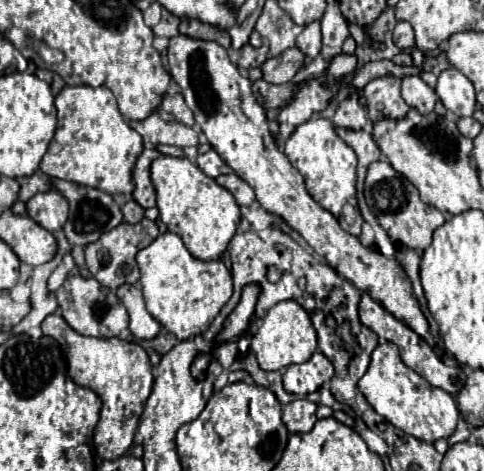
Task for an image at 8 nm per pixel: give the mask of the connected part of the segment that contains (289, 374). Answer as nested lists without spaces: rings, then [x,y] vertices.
[[[316,351],[306,363],[290,365],[284,369],[284,389],[292,395],[306,397],[320,389],[322,383],[330,381],[332,375],[332,363],[320,351]]]

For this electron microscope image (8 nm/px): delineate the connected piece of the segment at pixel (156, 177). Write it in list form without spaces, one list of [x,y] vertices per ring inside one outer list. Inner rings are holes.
[[[158,157],[152,163],[152,183],[158,195],[156,207],[160,209],[160,221],[168,231],[178,233],[186,249],[200,261],[220,259],[240,223],[240,207],[234,195],[206,177],[186,157]]]

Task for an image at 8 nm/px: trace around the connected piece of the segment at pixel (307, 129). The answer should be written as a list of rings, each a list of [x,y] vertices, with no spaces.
[[[314,117],[298,125],[284,145],[284,155],[304,177],[306,191],[312,199],[334,217],[340,217],[346,203],[356,205],[356,157],[354,151],[334,133],[334,123],[330,119]]]

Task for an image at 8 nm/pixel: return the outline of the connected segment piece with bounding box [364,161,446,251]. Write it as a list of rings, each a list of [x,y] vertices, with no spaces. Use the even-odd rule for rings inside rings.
[[[374,161],[368,165],[364,197],[366,197],[370,213],[384,227],[384,231],[390,235],[390,239],[400,241],[406,247],[416,249],[416,251],[424,251],[426,245],[430,245],[430,241],[432,241],[434,229],[446,221],[446,215],[442,211],[420,201],[416,187],[404,175],[394,171],[388,161]]]

